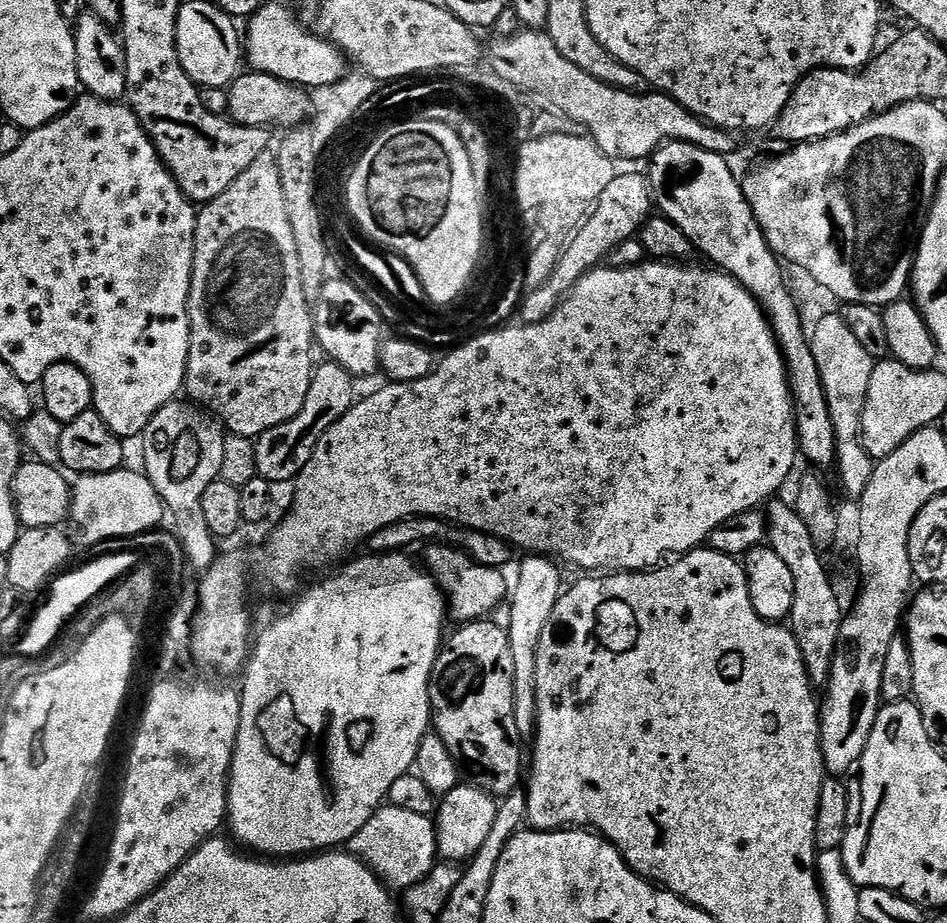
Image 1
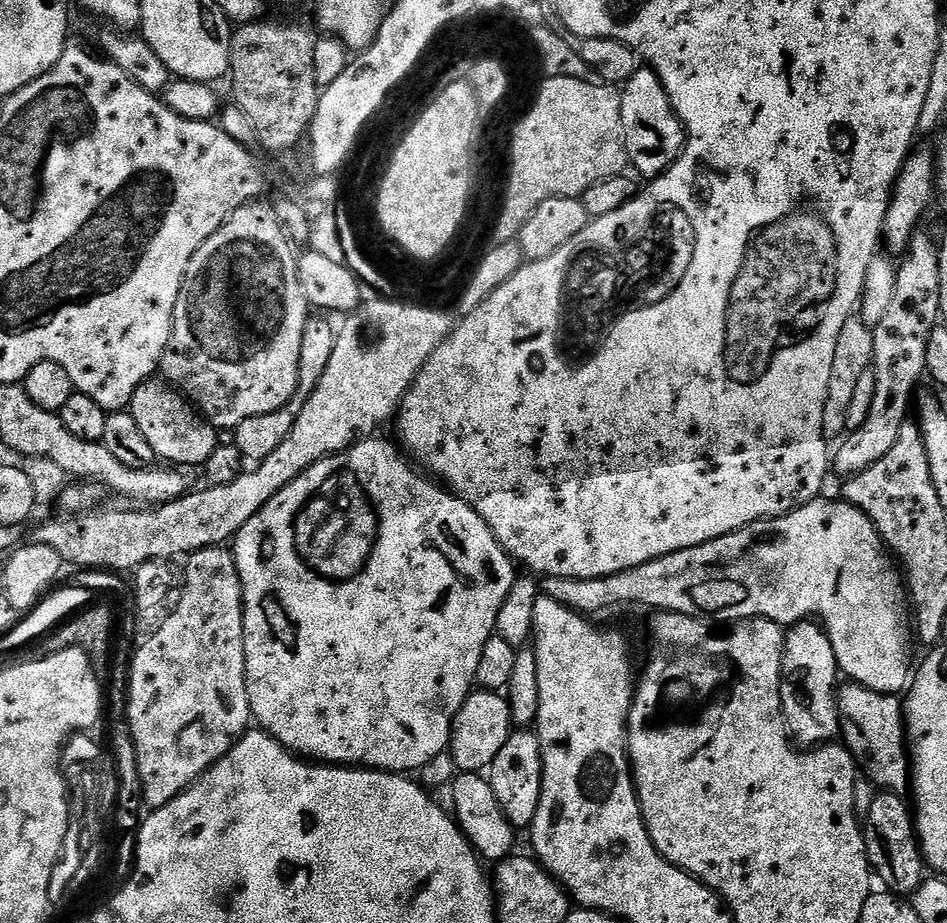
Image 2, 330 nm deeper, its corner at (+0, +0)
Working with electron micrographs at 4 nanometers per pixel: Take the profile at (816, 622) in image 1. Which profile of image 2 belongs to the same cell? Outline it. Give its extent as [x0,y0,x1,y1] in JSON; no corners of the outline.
[836,682,910,794]

